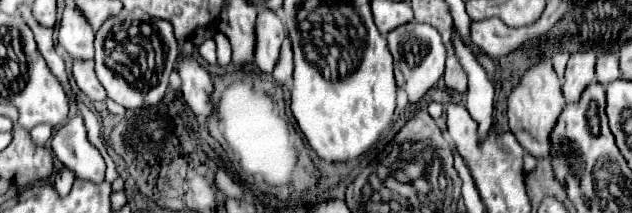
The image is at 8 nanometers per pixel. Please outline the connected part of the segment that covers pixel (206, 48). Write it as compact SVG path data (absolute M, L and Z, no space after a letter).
M207 38L201 46L199 46L199 56L207 62L207 64L215 64L215 42L213 38Z

